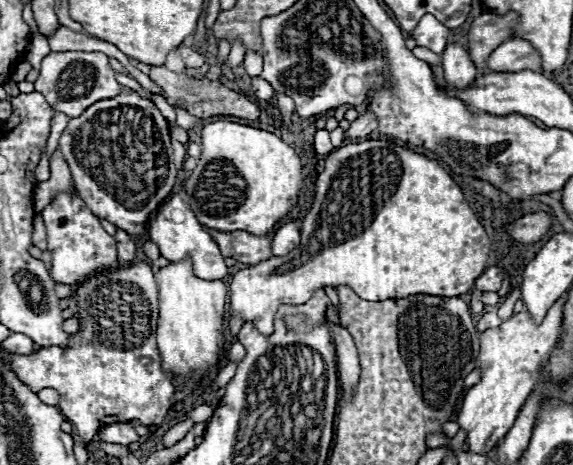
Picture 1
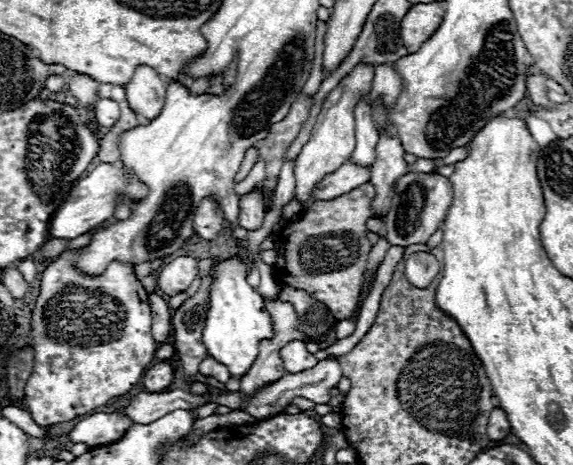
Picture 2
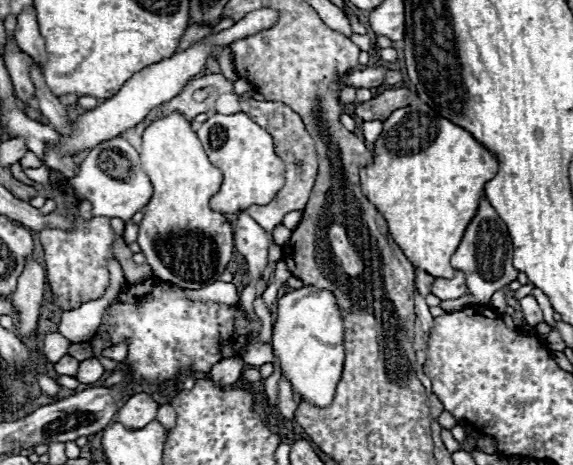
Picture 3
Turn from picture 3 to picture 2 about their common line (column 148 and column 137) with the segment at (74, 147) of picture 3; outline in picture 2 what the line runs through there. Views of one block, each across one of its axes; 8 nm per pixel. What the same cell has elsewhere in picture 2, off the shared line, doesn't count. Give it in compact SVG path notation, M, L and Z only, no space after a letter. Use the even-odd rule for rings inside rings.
M138 66L134 70L132 80L124 86L126 100L130 102L130 108L144 116L146 120L156 118L164 106L164 94L166 94L166 82L158 76L158 72L150 66Z

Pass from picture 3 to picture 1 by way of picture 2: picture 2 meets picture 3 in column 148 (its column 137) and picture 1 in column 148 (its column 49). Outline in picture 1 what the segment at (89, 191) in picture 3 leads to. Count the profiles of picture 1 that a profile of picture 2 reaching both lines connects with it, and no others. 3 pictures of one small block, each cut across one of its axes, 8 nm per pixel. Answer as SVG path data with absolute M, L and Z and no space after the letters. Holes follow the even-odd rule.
M172 194L170 198L166 198L162 202L160 210L152 216L148 234L150 234L150 240L158 244L162 256L168 258L170 262L182 262L182 260L190 258L194 276L198 276L202 280L222 280L224 276L228 276L228 267L224 264L224 256L220 254L216 242L202 228L202 224L196 220L192 210L184 206L184 202L180 200L178 194Z

